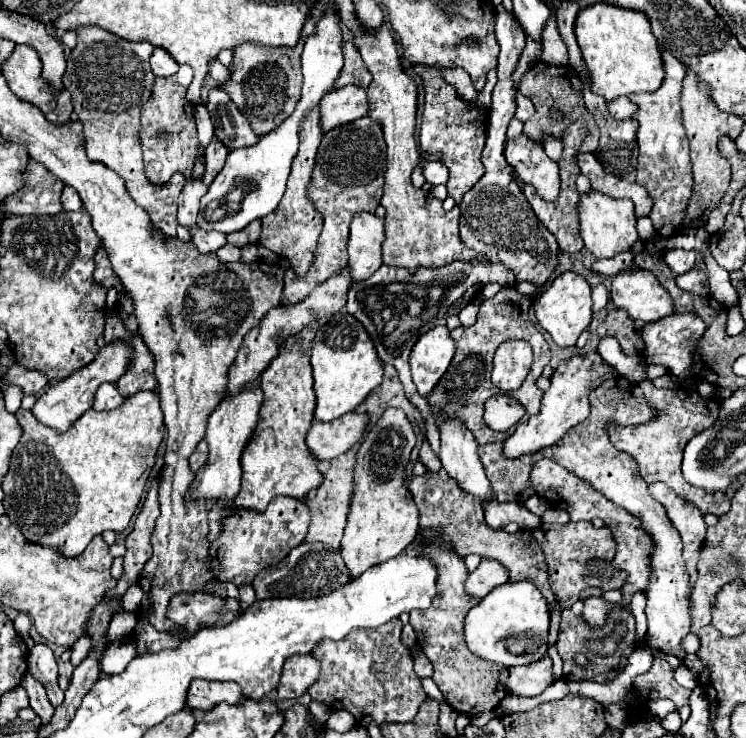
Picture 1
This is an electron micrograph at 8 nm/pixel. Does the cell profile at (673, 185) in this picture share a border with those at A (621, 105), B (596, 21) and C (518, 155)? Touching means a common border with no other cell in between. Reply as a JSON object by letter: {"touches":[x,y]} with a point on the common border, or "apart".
{"A":{"touches":[634,103]},"B":{"touches":[662,80]},"C":"apart"}

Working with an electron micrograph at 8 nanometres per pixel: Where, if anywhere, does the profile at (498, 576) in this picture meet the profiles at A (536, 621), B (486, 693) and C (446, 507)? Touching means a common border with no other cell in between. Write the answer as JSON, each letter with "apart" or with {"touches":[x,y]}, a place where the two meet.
{"A":{"touches":[494,588]},"B":{"touches":[467,591]},"C":{"touches":[501,564]}}

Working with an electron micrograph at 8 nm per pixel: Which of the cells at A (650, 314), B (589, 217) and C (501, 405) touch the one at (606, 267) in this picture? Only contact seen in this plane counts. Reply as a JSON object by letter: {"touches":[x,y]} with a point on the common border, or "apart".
{"A":{"touches":[621,271]},"B":{"touches":[612,256]},"C":"apart"}

